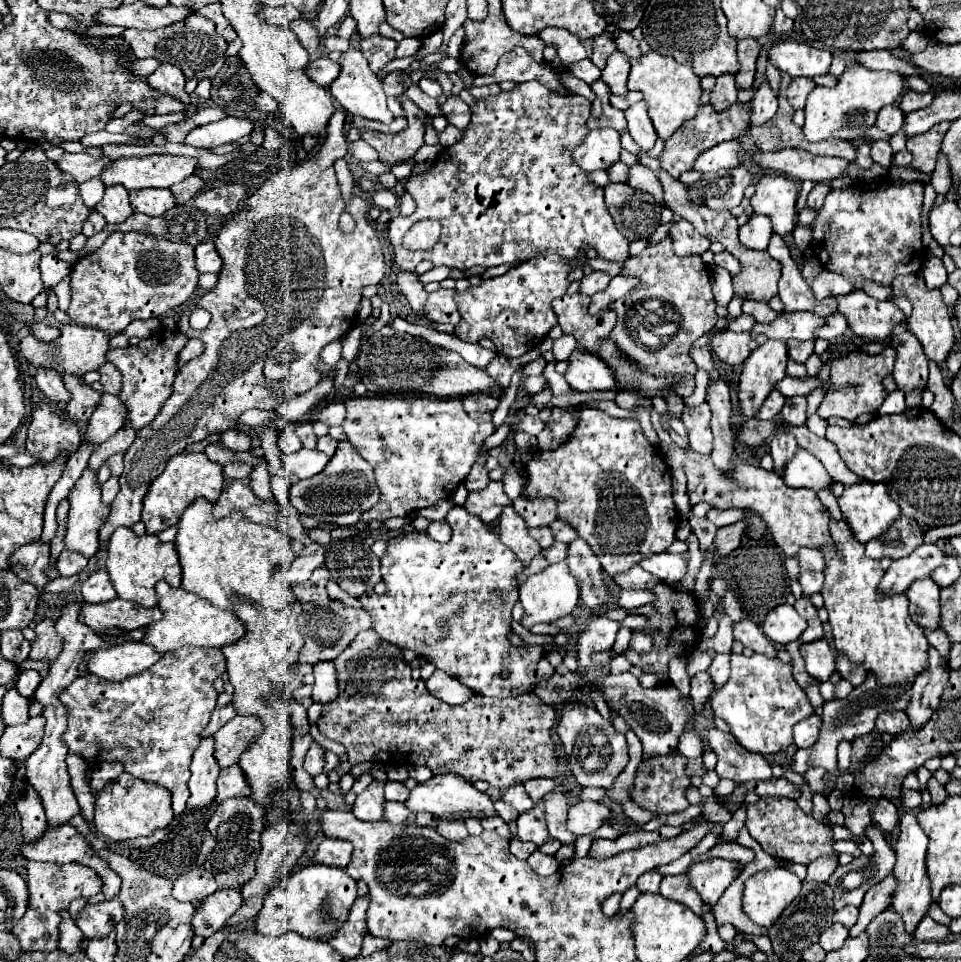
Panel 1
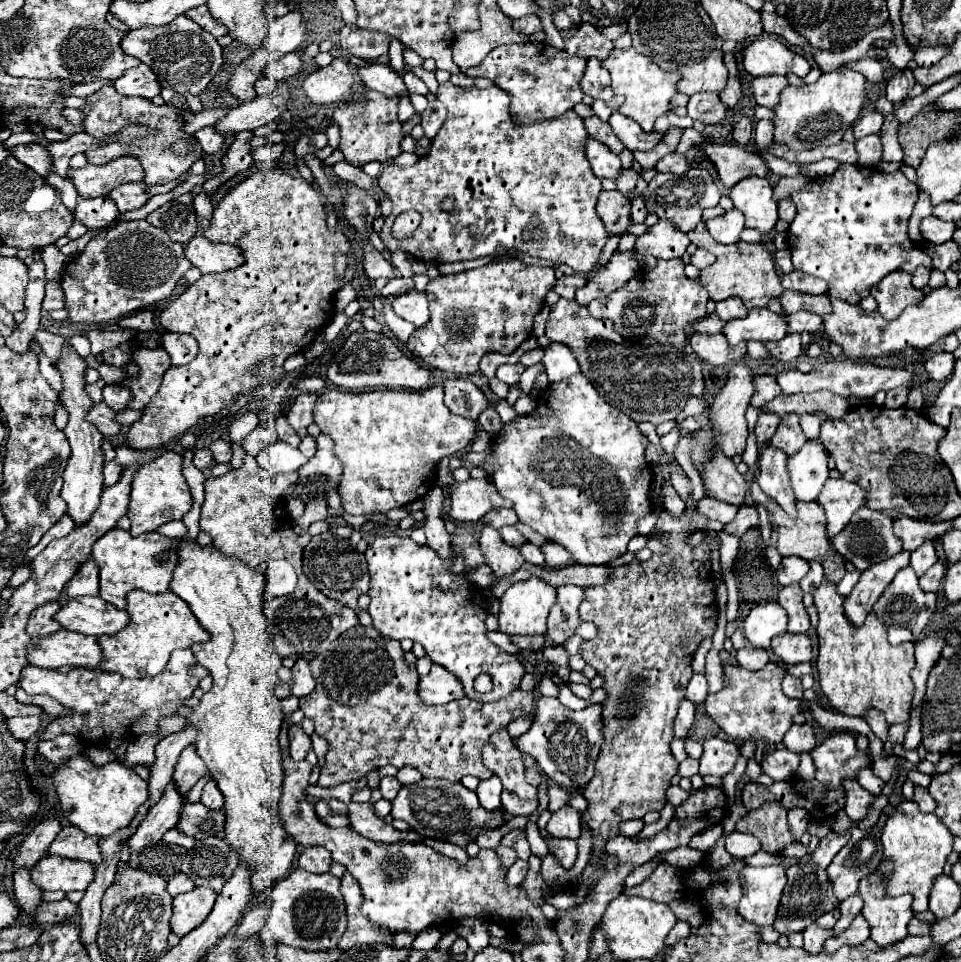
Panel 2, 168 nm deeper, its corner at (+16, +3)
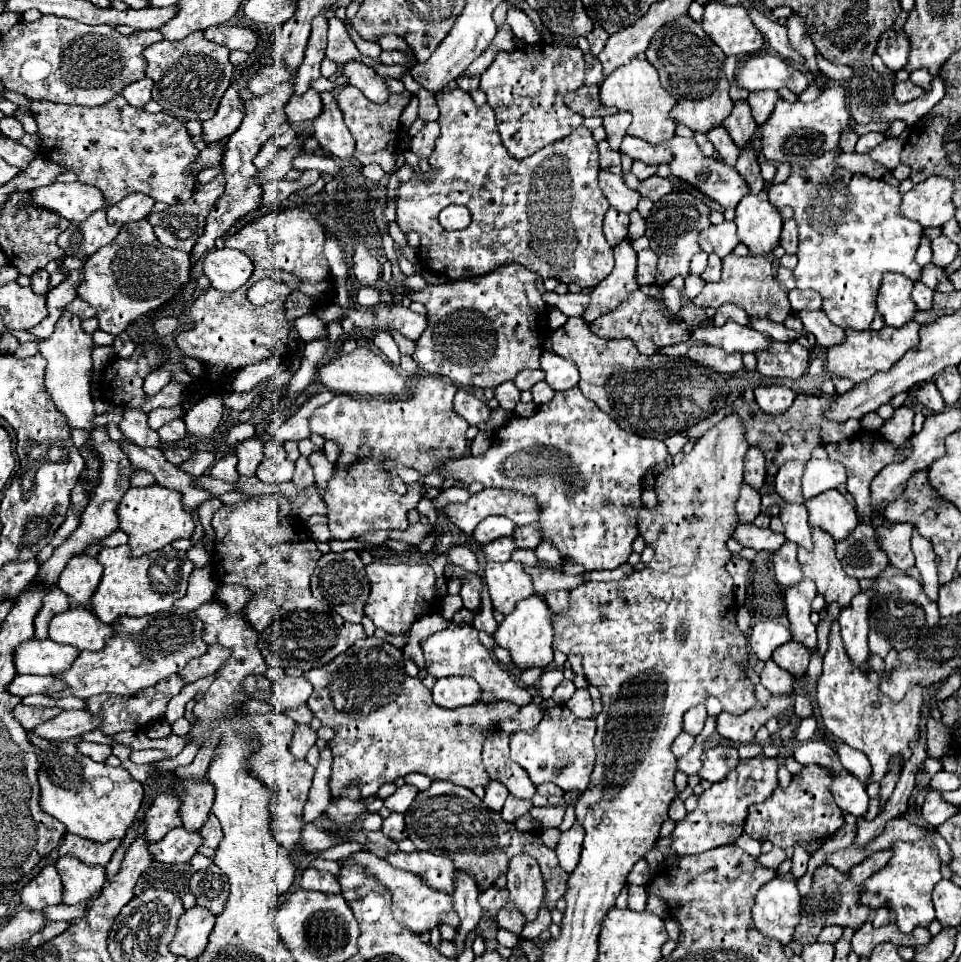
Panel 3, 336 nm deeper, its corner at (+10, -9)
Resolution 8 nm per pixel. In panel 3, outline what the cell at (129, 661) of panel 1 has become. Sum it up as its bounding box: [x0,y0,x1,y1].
[14,637,76,675]

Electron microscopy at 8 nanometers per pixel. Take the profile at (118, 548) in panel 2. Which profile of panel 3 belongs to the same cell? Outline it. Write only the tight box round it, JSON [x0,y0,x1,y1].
[90,545,194,625]

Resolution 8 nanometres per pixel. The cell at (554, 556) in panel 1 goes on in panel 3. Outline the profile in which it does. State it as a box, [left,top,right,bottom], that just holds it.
[510,549,538,565]

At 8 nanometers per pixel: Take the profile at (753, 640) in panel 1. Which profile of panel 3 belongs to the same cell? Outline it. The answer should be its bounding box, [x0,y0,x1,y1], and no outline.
[760,659,794,695]

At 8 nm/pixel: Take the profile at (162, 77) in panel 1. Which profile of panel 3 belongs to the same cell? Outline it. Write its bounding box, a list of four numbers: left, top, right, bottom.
[122,79,152,107]

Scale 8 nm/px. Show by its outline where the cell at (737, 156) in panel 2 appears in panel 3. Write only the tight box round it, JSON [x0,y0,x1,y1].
[620,135,750,209]

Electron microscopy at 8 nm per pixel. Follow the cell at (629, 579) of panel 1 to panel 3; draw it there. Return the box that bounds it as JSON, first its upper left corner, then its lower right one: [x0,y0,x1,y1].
[526,565,584,595]

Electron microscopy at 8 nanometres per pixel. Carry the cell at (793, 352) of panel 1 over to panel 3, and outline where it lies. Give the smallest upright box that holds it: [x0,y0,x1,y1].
[756,339,810,379]

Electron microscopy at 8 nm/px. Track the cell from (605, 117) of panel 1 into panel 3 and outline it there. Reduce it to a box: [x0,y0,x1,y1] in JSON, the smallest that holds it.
[598,141,622,173]

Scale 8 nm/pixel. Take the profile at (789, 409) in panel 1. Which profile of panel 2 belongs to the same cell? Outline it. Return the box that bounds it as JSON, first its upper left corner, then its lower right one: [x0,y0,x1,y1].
[756,411,780,443]

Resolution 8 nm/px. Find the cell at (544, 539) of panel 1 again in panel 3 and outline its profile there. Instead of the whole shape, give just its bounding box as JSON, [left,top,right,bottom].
[482,537,516,563]

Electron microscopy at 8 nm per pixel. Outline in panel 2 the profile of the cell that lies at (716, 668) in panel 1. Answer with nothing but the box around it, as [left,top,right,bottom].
[686,673,708,703]

